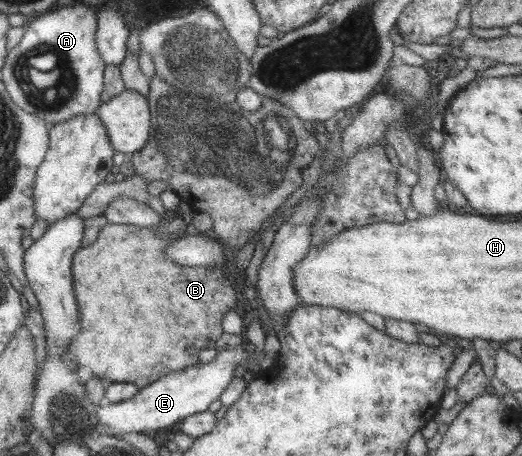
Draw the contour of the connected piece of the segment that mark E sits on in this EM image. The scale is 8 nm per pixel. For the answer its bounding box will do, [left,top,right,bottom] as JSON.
[95,339,246,435]

